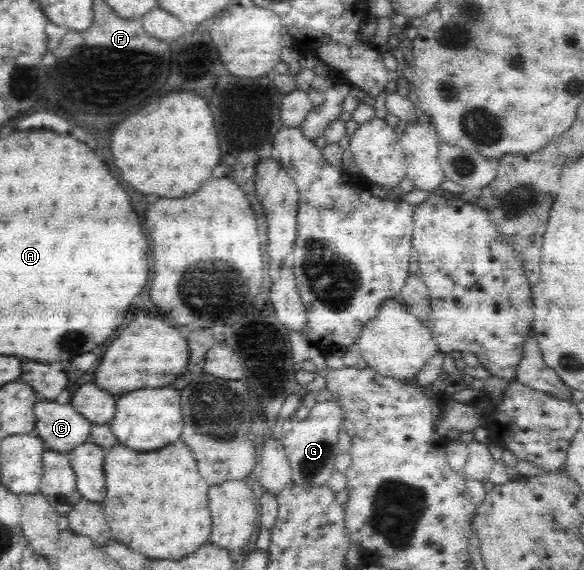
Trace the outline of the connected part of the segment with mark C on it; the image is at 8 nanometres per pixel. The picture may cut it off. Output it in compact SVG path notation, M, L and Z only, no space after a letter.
M37 402L34 416L34 433L41 437L45 448L58 452L69 452L88 442L94 426L69 404Z

